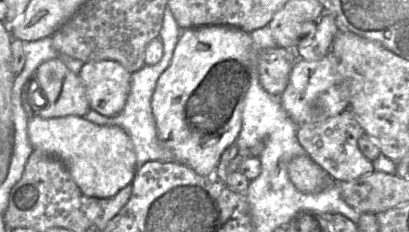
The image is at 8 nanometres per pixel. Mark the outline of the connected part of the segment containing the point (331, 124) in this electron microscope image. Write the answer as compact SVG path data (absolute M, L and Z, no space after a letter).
M347 109L324 121L298 126L297 139L306 154L334 180L334 182L352 181L374 172L373 163L358 147L358 139L364 130Z

